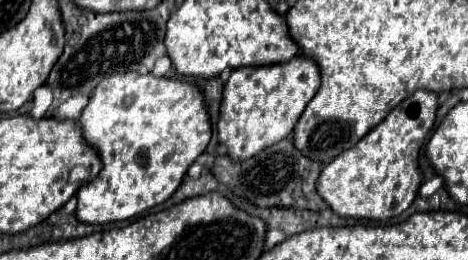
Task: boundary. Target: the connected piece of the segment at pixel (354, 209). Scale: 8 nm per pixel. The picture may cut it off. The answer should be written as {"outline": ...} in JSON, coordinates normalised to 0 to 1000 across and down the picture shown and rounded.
{"outline":[[[891,350],[857,388],[780,535],[759,550],[746,581],[712,612],[677,688],[677,742],[724,835],[823,850],[861,819],[887,765],[900,712],[900,658],[891,635],[895,573],[925,488],[934,427],[934,365],[921,350]]]}

